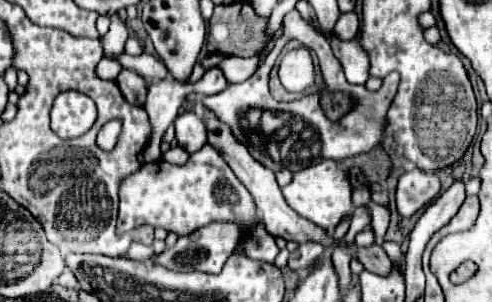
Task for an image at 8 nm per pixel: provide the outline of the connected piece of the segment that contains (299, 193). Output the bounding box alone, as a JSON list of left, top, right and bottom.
[282,160,352,232]

